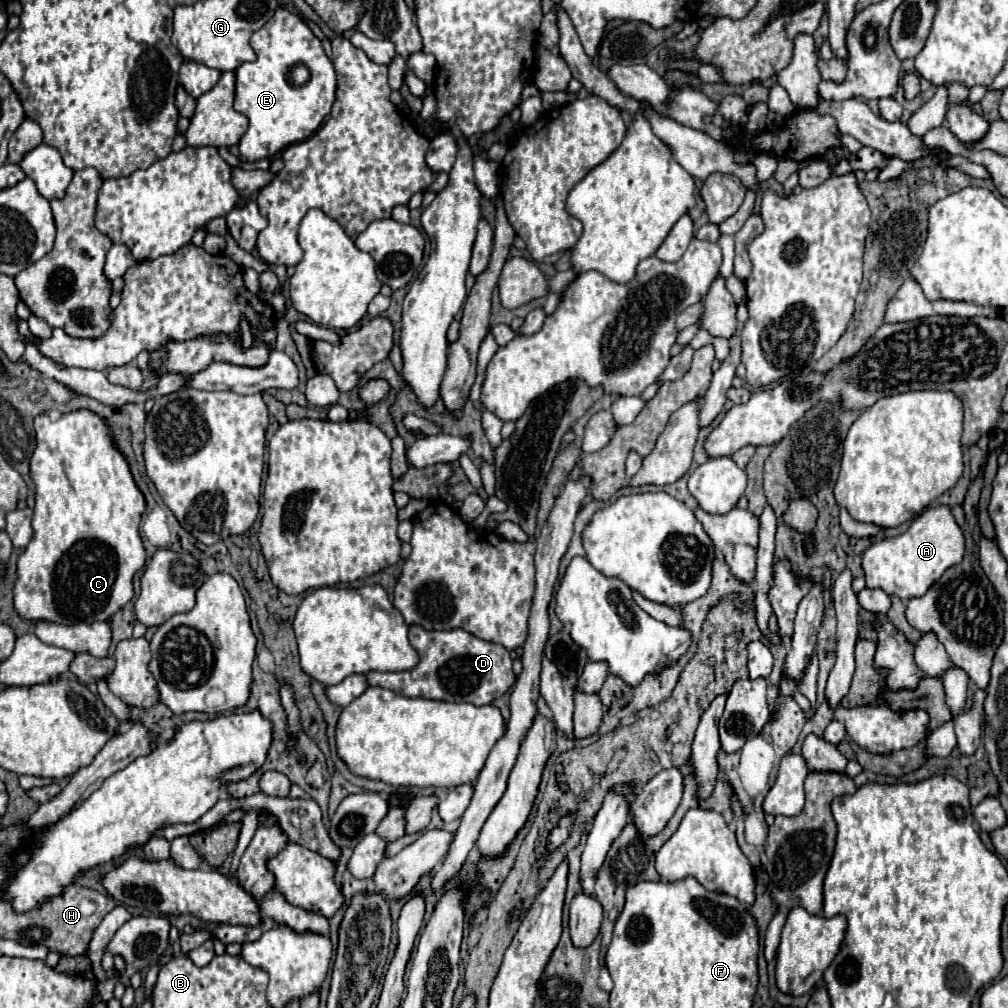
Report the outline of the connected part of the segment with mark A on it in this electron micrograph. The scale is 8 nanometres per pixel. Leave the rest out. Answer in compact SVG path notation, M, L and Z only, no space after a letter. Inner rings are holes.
M927 507L905 533L877 541L863 553L867 587L883 589L887 595L897 595L901 599L921 597L945 573L945 569L957 565L963 559L963 553L965 537L951 515L951 507Z

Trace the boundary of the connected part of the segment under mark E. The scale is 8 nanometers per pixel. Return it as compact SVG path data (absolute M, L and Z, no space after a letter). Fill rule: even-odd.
M277 9L273 19L251 35L251 47L257 61L235 69L235 109L249 119L249 129L241 137L239 149L249 163L273 157L289 145L311 137L331 113L337 87L333 63L325 55L321 41L297 15L285 9ZM297 65L309 69L309 79L303 85L295 85L291 77Z

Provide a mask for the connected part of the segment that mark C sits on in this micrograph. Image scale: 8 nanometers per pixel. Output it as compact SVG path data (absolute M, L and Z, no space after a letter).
M79 409L75 413L61 415L57 421L51 421L49 415L39 415L39 417L35 417L35 433L37 433L37 447L35 447L35 453L31 457L31 479L35 481L35 509L33 509L35 535L17 559L17 581L13 587L15 613L29 623L49 621L49 623L61 623L61 625L75 625L75 623L109 621L113 613L117 613L125 603L129 603L133 599L133 595L135 595L133 577L145 565L145 559L147 559L145 547L143 547L143 541L139 535L139 521L141 521L141 513L145 511L145 499L133 481L133 475L129 471L125 457L115 449L111 435L109 435L109 429L99 415L95 415L87 409Z

